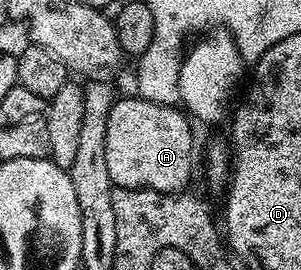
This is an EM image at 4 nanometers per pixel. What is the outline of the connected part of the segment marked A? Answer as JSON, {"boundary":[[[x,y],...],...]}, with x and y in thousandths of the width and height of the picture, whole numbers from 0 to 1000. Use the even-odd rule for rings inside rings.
{"boundary":[[[439,359],[439,367],[385,363],[382,385],[362,404],[362,463],[349,463],[349,600],[362,611],[362,656],[372,681],[389,693],[425,693],[429,700],[508,700],[535,715],[595,715],[611,704],[608,693],[635,663],[635,463],[621,411],[591,393],[565,396],[545,381],[512,381],[492,367]]]}

